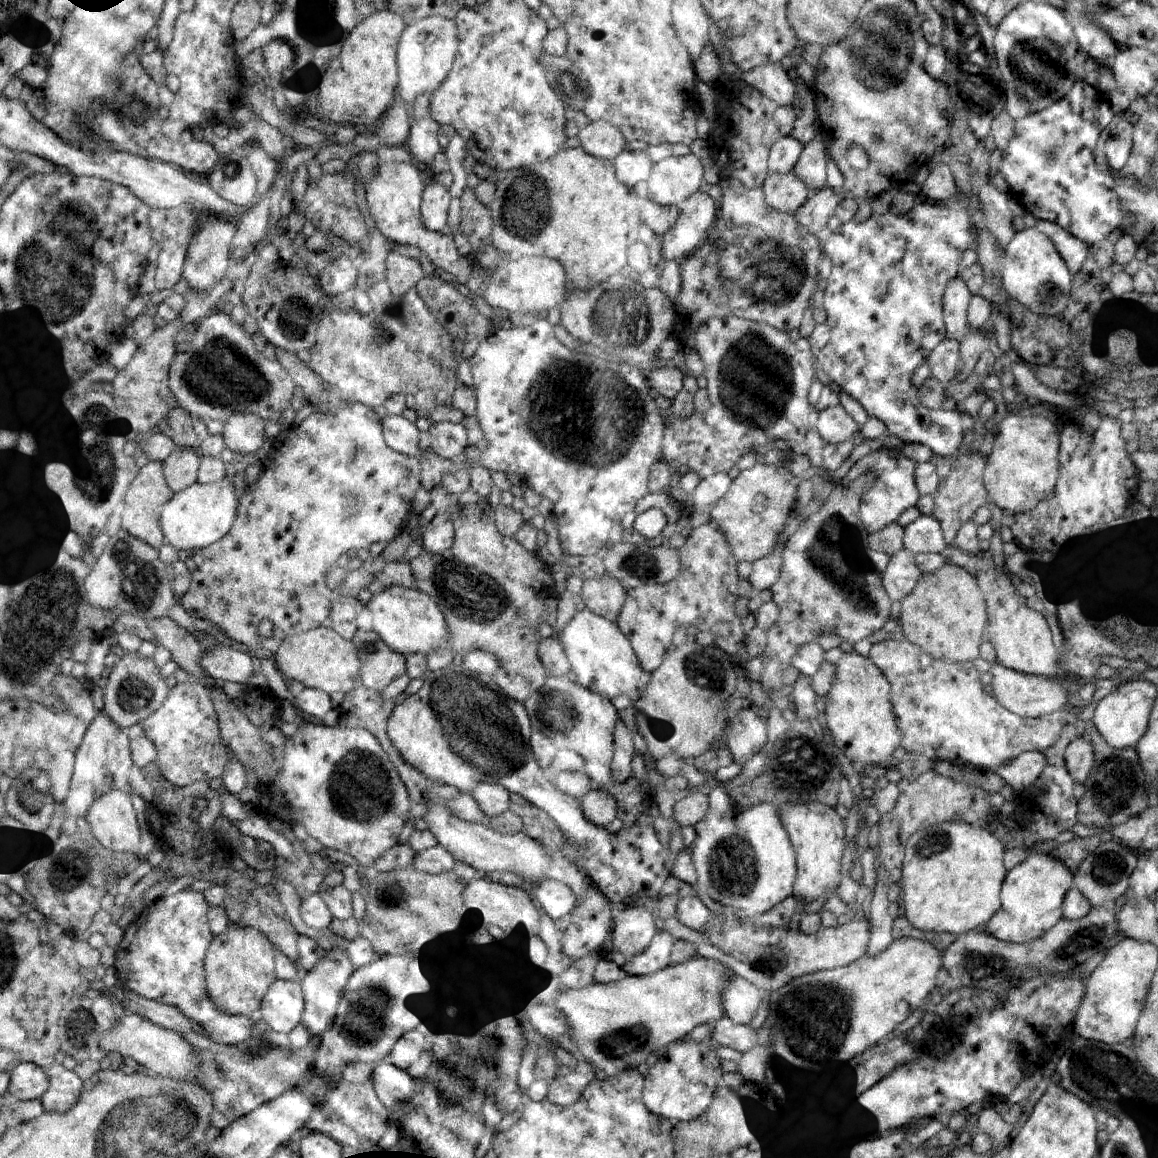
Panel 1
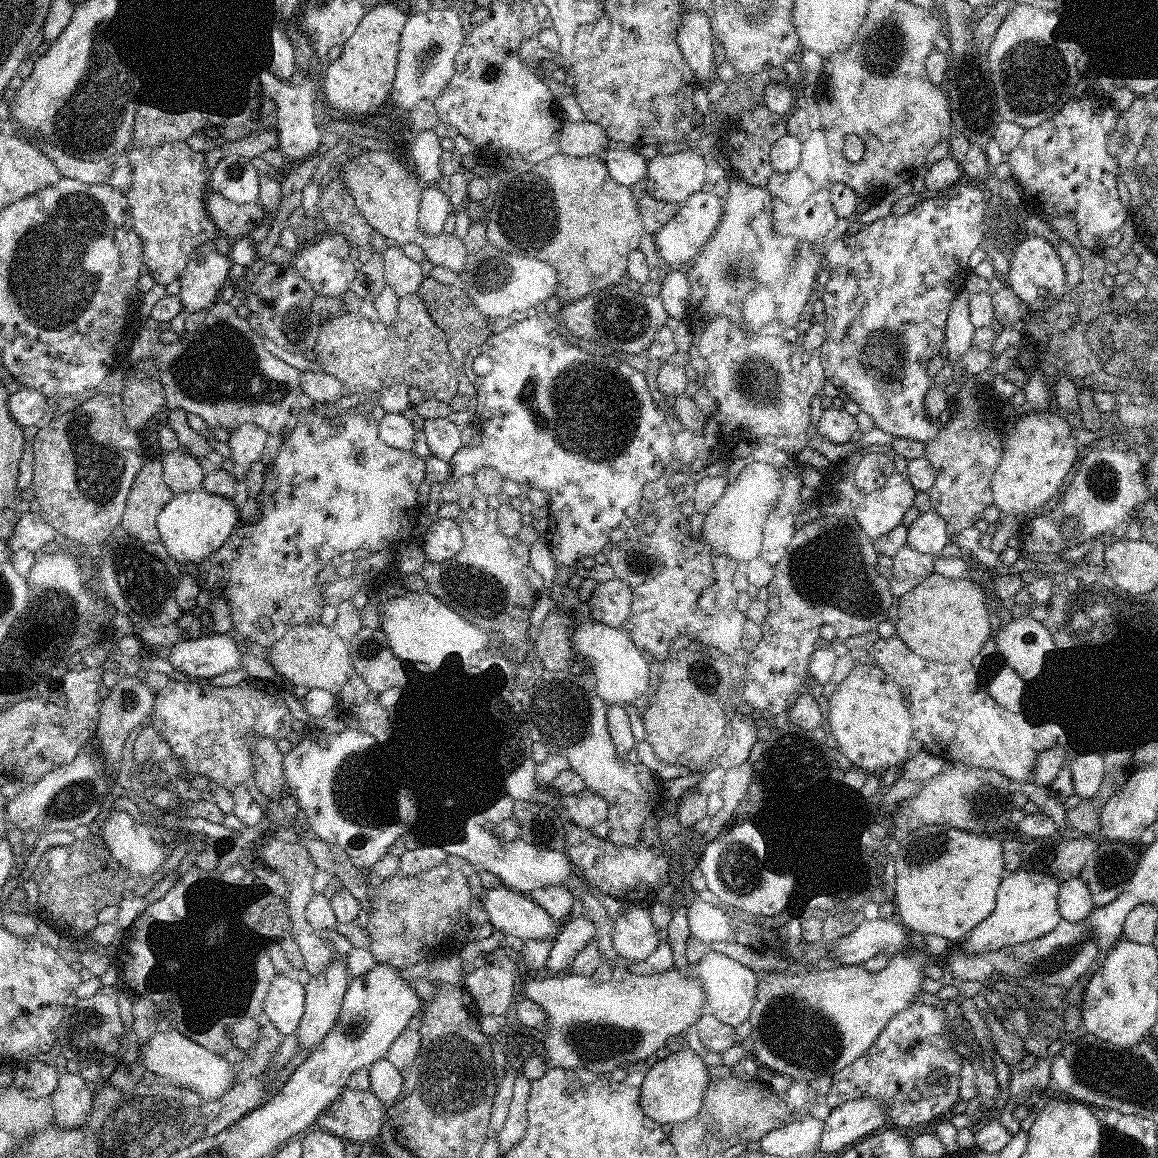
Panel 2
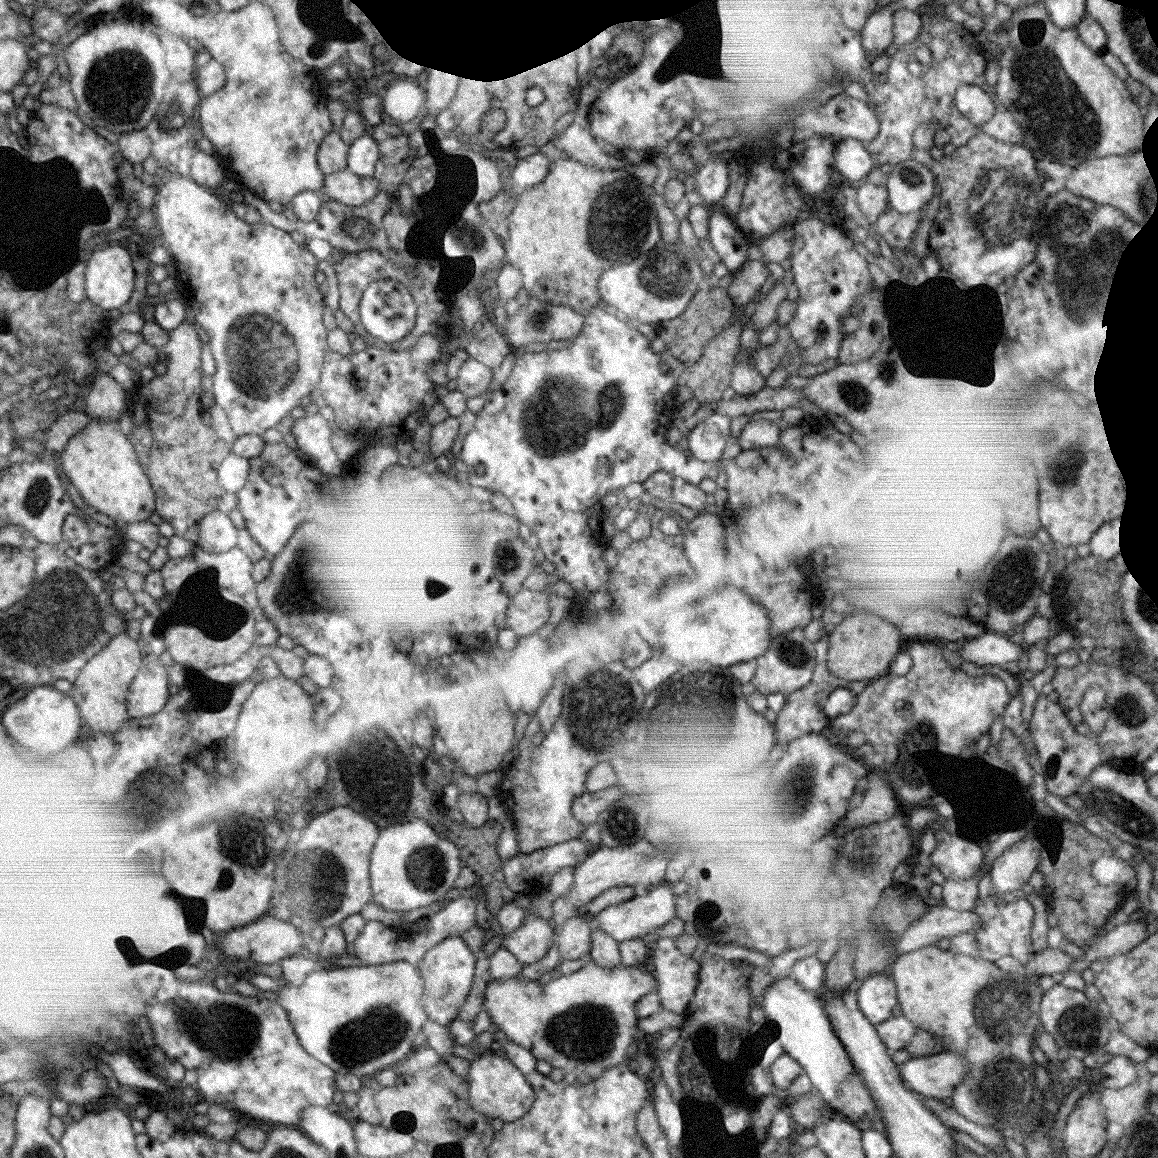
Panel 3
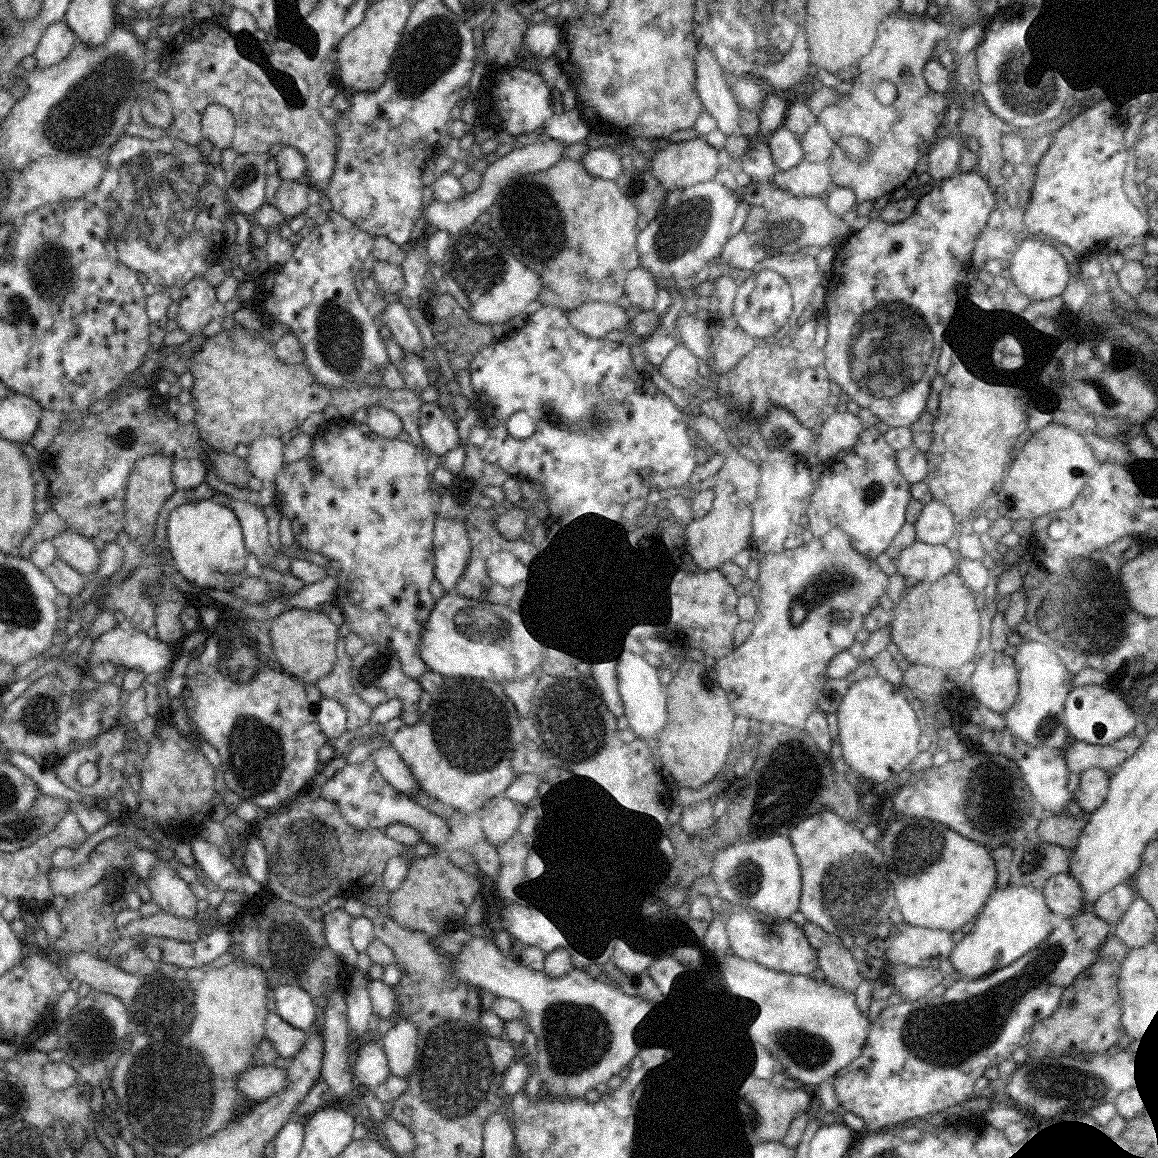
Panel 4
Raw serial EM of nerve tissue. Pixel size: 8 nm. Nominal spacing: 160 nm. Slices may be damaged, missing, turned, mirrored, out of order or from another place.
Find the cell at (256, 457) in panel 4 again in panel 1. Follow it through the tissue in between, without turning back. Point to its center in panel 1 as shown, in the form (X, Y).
(243, 434)

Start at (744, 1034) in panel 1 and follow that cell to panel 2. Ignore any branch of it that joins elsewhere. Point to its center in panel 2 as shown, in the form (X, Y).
(716, 1037)

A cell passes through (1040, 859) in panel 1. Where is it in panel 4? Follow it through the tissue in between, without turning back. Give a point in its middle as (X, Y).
(1013, 920)

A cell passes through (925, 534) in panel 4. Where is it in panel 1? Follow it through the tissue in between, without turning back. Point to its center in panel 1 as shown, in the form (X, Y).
(922, 536)

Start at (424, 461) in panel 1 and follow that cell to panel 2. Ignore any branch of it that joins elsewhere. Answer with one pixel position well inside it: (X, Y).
(581, 426)

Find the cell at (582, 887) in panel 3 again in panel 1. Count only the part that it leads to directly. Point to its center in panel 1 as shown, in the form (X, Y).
(480, 848)

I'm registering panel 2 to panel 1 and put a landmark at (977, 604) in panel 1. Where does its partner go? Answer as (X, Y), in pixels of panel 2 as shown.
(977, 604)

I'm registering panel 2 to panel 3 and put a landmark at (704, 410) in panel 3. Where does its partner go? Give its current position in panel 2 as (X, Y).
(444, 405)

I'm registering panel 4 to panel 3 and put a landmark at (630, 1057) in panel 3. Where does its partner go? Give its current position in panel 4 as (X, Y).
(536, 1062)

